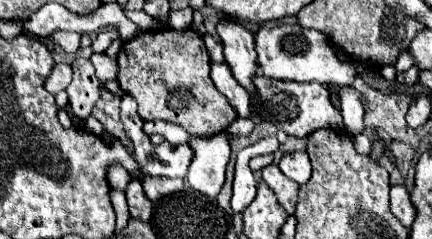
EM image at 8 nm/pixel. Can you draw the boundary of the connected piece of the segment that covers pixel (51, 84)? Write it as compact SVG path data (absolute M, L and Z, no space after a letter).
M55 64L51 76L45 80L45 88L51 94L57 94L57 92L65 90L69 82L71 82L71 66L69 64Z

